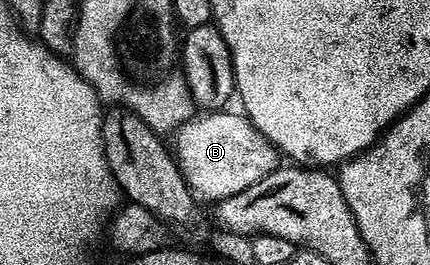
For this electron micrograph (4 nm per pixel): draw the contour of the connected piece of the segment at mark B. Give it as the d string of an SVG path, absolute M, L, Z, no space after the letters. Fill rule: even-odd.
M205 112L200 115L202 118L194 116L178 126L172 135L171 153L177 159L177 166L185 177L185 183L198 199L210 198L210 203L213 204L222 202L227 196L235 196L235 192L243 192L243 188L251 188L251 184L259 184L263 176L279 166L277 147L271 145L267 136L263 136L263 132L259 132L259 128L255 128L255 124L251 124L244 113L229 113Z

